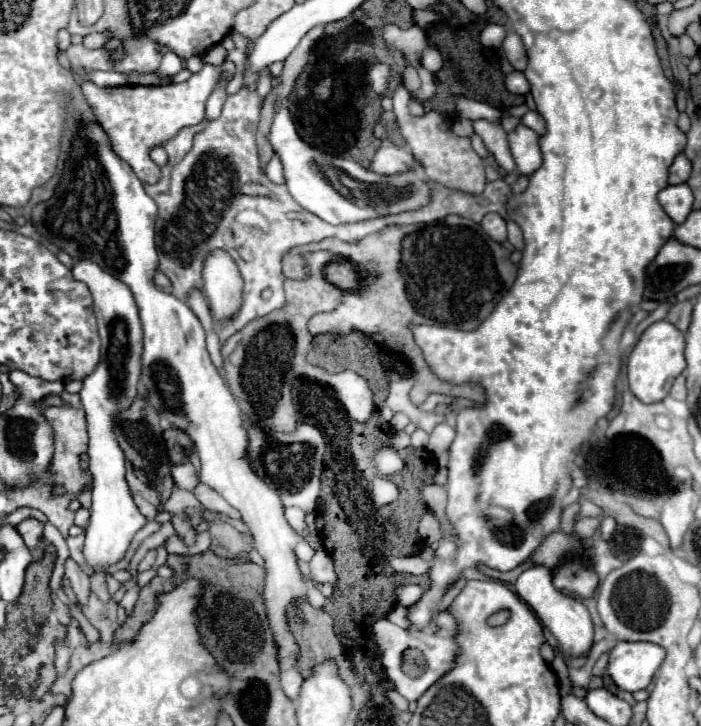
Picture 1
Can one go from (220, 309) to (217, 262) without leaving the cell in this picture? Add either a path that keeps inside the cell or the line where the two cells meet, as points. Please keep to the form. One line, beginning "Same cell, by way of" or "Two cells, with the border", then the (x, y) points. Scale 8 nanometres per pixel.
Same cell, by way of (218, 286)

